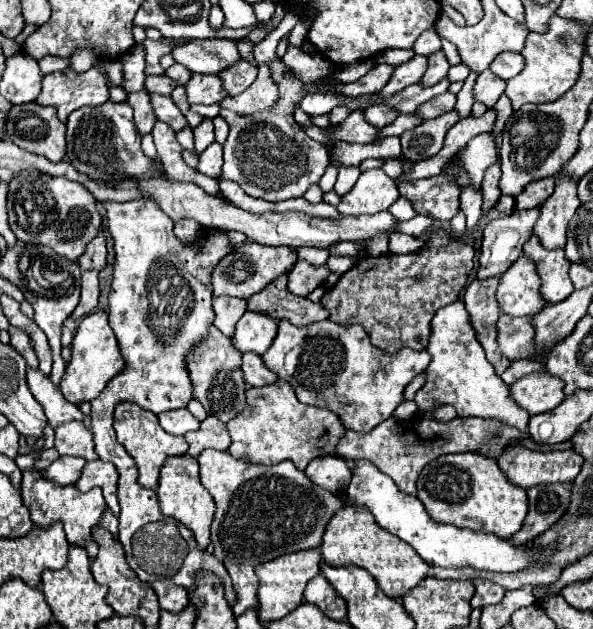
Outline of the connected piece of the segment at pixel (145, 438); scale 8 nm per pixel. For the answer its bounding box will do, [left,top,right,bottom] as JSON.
[114,402,188,490]

